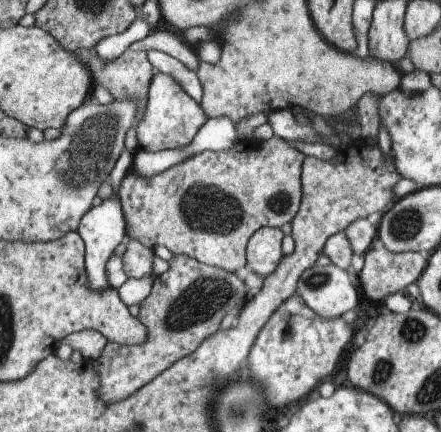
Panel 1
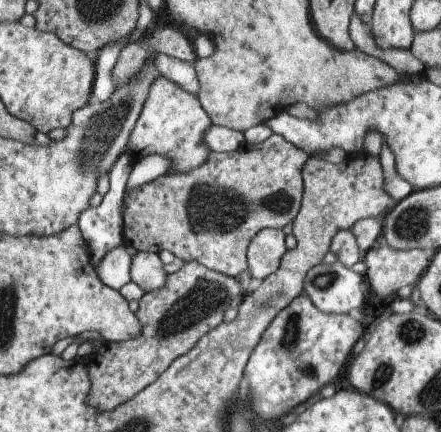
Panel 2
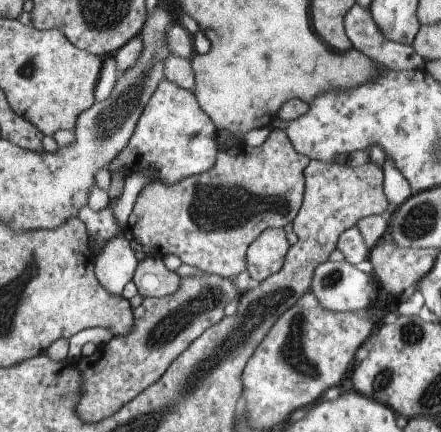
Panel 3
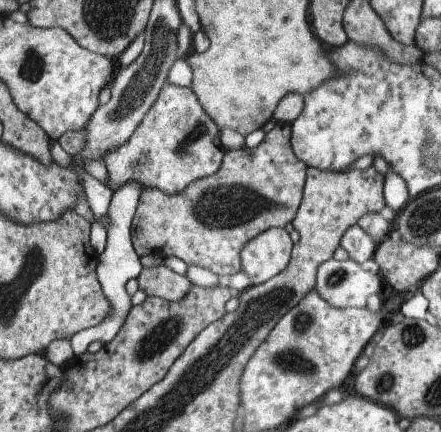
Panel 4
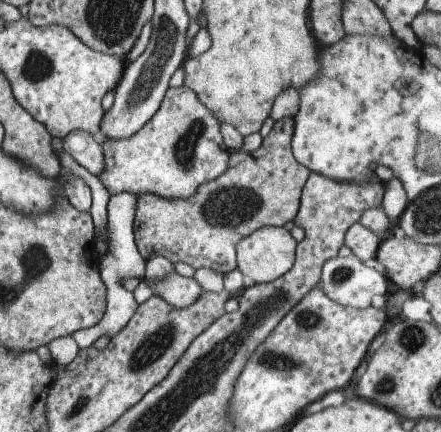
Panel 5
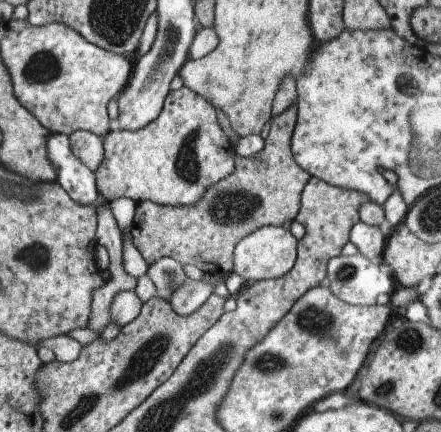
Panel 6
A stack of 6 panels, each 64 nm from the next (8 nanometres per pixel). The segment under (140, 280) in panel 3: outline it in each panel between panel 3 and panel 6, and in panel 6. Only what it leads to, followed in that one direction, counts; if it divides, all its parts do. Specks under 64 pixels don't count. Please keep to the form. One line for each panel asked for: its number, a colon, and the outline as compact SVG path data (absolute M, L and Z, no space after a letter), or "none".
4: M167 266L143 268L135 280L149 298L163 298L167 302L181 302L193 290L187 276L179 276Z
5: M171 274L165 282L149 282L153 294L161 296L173 310L185 310L195 304L205 292L193 278L185 278L181 274Z
6: M185 280L181 288L175 290L175 296L169 298L171 308L179 316L189 316L195 314L215 292L215 282L195 282L195 280Z

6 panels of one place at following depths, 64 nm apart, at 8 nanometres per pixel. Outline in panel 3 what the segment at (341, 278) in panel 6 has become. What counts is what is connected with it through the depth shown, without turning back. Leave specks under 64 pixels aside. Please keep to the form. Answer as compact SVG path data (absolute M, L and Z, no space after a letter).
M325 262L319 264L313 272L313 280L309 286L309 292L315 294L315 298L325 306L325 310L331 312L357 312L369 308L369 296L377 292L377 280L371 274L363 274L355 268L355 264L349 262Z

